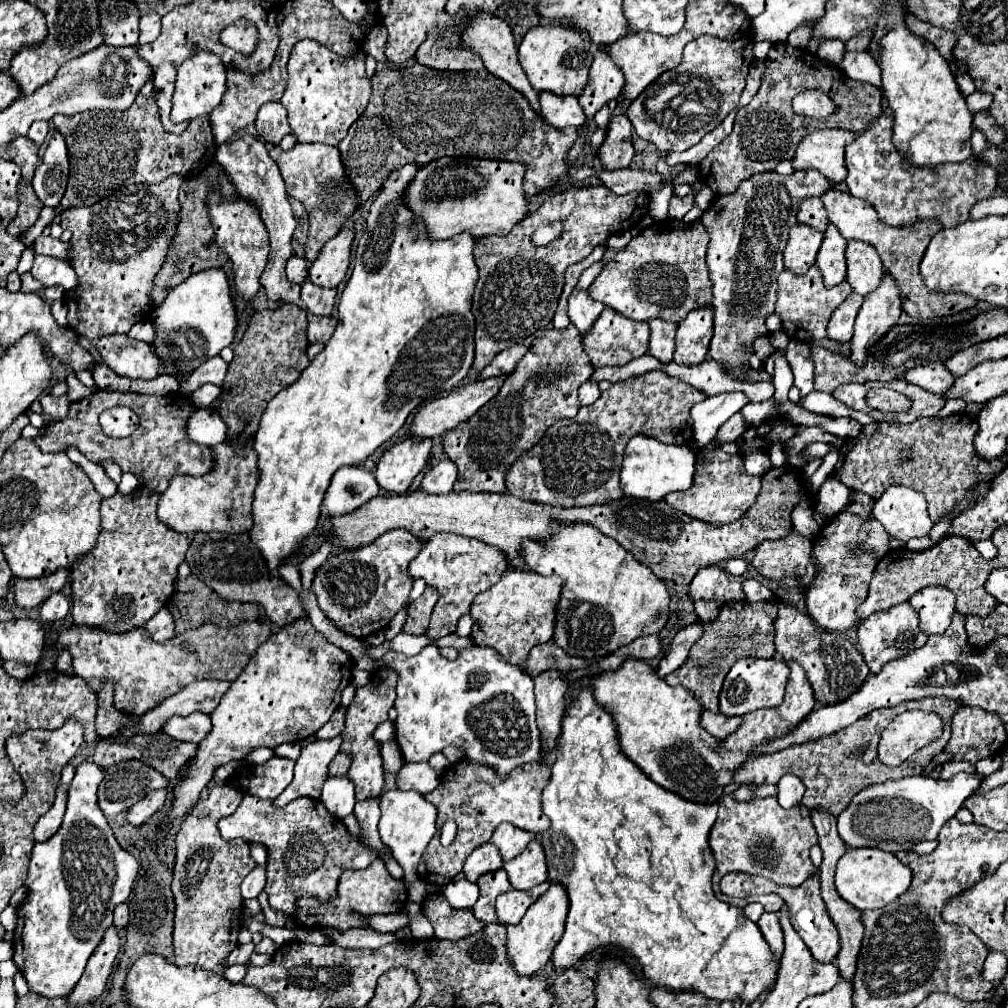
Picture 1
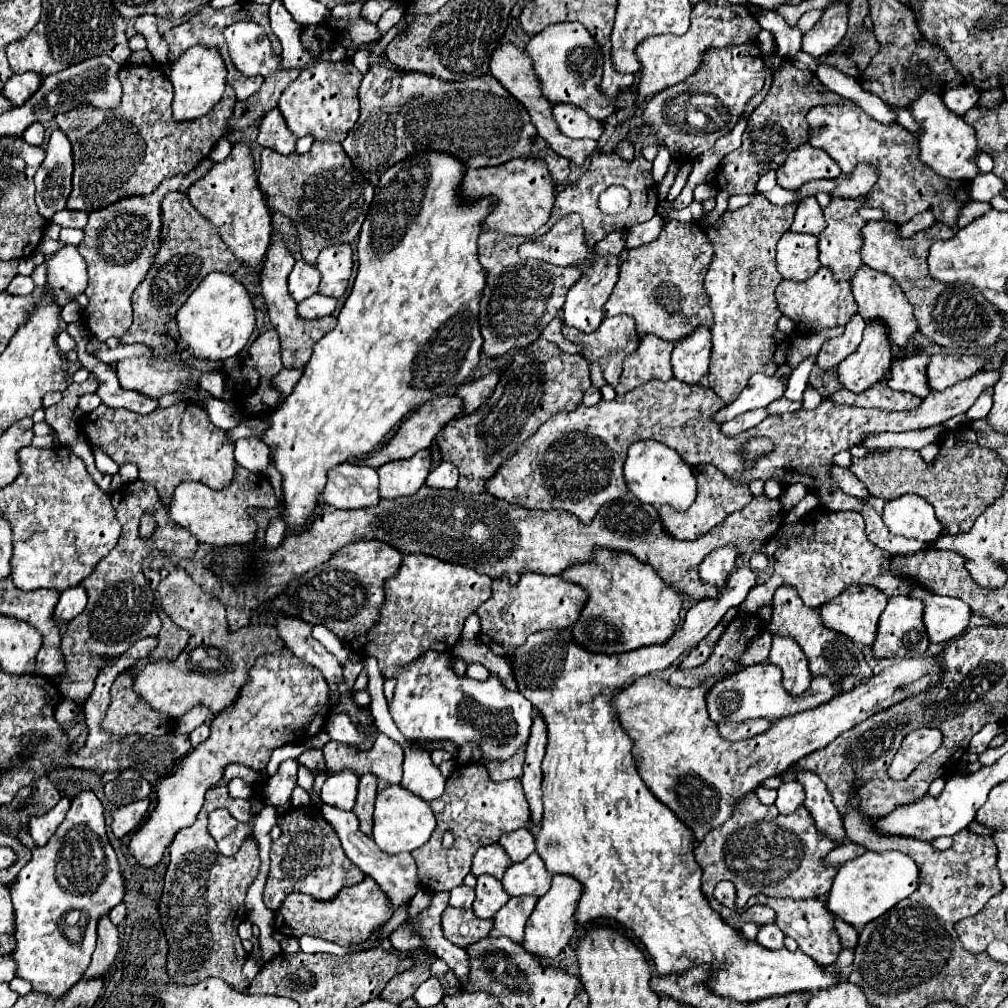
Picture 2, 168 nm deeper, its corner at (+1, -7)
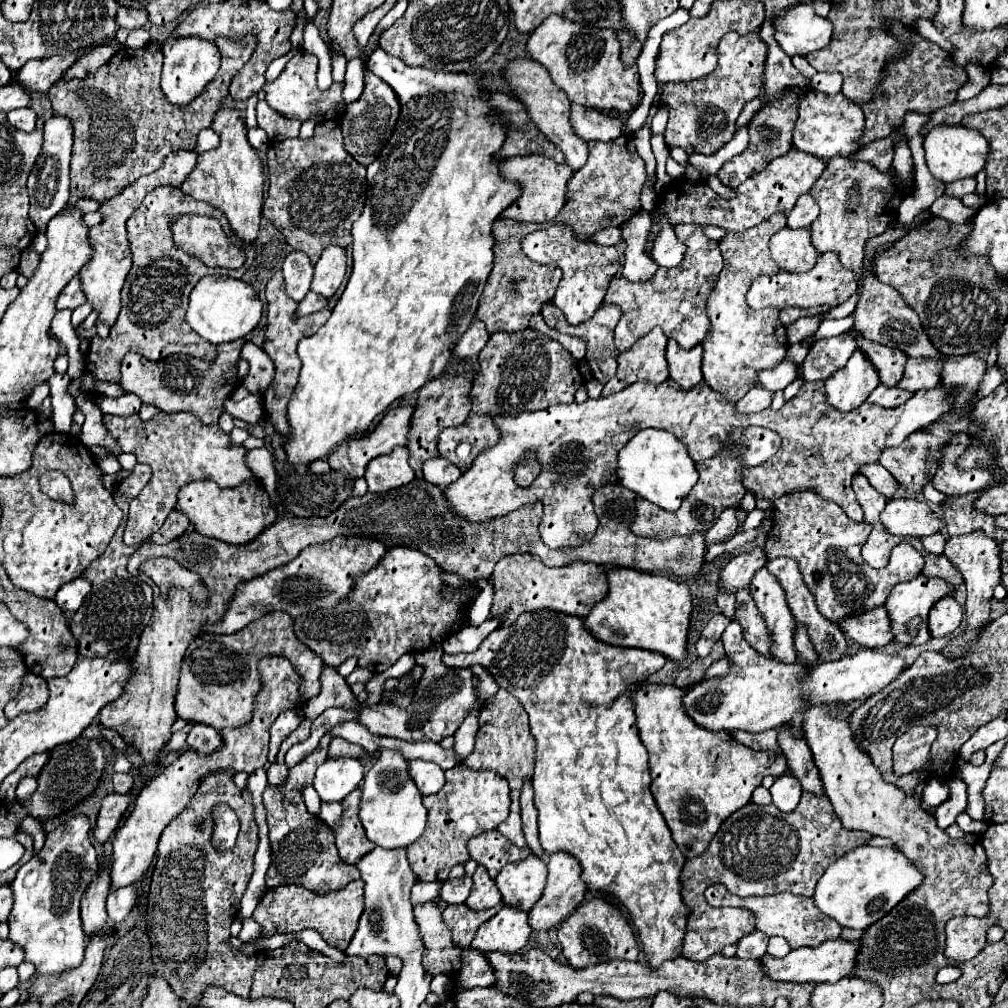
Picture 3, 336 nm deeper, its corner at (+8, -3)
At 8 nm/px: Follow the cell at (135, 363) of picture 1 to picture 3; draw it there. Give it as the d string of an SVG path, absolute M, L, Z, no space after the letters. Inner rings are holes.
M236 339L230 343L222 343L218 347L218 355L212 363L196 359L192 355L170 355L168 359L160 359L156 363L144 359L142 355L128 353L122 363L122 381L120 385L142 399L142 403L150 403L164 413L176 411L190 411L202 423L214 425L218 423L220 415L224 413L224 401L230 393L240 385L238 381L238 361L240 351L246 339Z

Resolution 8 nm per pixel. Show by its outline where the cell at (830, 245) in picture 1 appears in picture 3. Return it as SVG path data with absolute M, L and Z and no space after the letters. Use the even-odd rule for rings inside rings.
M852 155L830 159L826 163L826 169L818 177L818 181L812 185L810 195L820 205L820 215L810 227L812 243L820 253L836 251L840 255L842 265L852 271L860 271L864 263L862 253L864 253L866 241L882 235L890 227L890 223L896 221L898 205L902 201L902 195L900 191L896 191L890 171L882 173L870 163L852 159ZM852 183L864 183L864 191L860 191L864 199L860 199L860 211L856 211L856 215L848 215L848 211L844 211L844 195L848 195L848 187L852 187Z

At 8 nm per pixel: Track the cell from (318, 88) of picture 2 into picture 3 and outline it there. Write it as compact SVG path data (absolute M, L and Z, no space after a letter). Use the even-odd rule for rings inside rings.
M298 49L298 53L286 63L284 71L268 85L264 85L264 93L266 93L266 103L276 109L278 113L282 113L288 119L316 119L316 121L326 121L332 119L336 113L342 113L346 103L342 101L342 85L332 85L328 91L320 91L316 87L316 67L318 67L318 59L312 53L300 53L304 49Z

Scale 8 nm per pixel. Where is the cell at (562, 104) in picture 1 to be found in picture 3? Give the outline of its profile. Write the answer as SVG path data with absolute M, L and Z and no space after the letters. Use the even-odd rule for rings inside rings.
M572 105L572 127L586 141L614 141L622 135L624 121L620 115Z

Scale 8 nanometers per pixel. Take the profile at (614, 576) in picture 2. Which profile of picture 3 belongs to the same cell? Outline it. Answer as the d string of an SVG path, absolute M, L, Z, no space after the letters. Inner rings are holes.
M614 569L606 573L608 577L608 595L600 603L594 605L588 617L584 617L586 627L598 641L618 645L618 647L638 647L654 653L662 653L666 659L684 661L686 659L686 643L692 615L692 597L686 583L676 583L670 577L658 577L634 569Z

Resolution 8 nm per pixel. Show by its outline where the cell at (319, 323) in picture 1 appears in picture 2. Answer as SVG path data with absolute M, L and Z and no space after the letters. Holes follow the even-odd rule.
M273 233L271 247L267 251L267 257L265 257L265 263L263 263L263 269L261 269L261 295L265 299L269 319L275 325L275 331L281 337L283 365L285 367L303 367L311 359L313 345L337 325L337 317L329 315L329 317L317 319L317 321L307 321L297 313L297 303L293 301L293 297L287 291L287 277L289 277L293 265L295 265L295 259L293 259L293 255L289 253L289 249L283 241L283 235Z

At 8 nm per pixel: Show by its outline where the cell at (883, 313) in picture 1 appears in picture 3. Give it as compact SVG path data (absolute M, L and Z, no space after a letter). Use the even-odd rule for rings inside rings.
M856 351L846 367L836 371L832 379L826 381L826 397L828 403L838 411L854 411L860 407L868 395L880 385L876 369L860 351Z

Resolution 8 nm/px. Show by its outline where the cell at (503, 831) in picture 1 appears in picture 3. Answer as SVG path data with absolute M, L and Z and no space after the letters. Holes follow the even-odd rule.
M498 689L498 693L494 697L490 697L482 703L478 723L480 723L480 729L476 733L476 745L474 745L474 751L464 759L464 765L472 767L472 769L494 769L496 773L500 773L508 779L510 791L512 791L510 793L512 807L510 807L508 819L498 825L498 831L504 837L508 837L514 845L526 847L522 821L520 821L518 797L520 797L522 785L532 779L532 767L534 767L534 739L528 731L528 715L516 697L512 697L504 689Z

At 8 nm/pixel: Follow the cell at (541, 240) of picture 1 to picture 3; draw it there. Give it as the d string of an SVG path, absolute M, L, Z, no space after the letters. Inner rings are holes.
M552 225L544 231L534 231L532 235L524 237L522 249L532 261L540 264L552 263L562 269L564 275L562 275L562 281L556 289L552 303L562 309L562 313L570 325L584 323L596 313L596 309L604 301L608 283L612 281L612 277L618 273L618 269L622 265L622 259L620 259L620 253L616 247L600 247L594 243L580 243L574 237L572 227L564 227L564 225Z

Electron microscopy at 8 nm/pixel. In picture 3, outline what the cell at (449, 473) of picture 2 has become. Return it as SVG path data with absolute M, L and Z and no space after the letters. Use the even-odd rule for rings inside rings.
M436 457L436 459L428 459L424 463L424 479L432 485L438 487L446 487L450 483L454 483L458 477L462 475L462 471L448 459L444 457Z

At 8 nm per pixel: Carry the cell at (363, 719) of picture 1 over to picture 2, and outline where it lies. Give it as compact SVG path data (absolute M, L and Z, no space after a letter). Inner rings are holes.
M361 775L359 777L359 793L357 793L357 801L353 807L353 813L359 817L361 821L361 829L371 835L371 827L373 827L373 807L375 807L375 797L377 797L377 777L375 775Z

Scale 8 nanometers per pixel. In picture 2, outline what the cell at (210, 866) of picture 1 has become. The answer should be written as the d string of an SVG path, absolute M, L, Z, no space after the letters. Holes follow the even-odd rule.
M221 783L207 791L205 805L199 811L197 821L175 835L169 851L171 861L165 873L165 887L159 899L159 913L169 943L167 971L171 981L181 985L191 985L207 977L219 977L231 983L233 989L245 991L249 981L243 979L241 969L247 961L247 953L241 947L237 927L247 917L243 899L251 879L255 879L259 871L257 843L251 836L235 855L221 855L215 839L207 831L207 815L213 809L227 809L235 819L241 821L251 819L251 803L229 797L227 787Z

